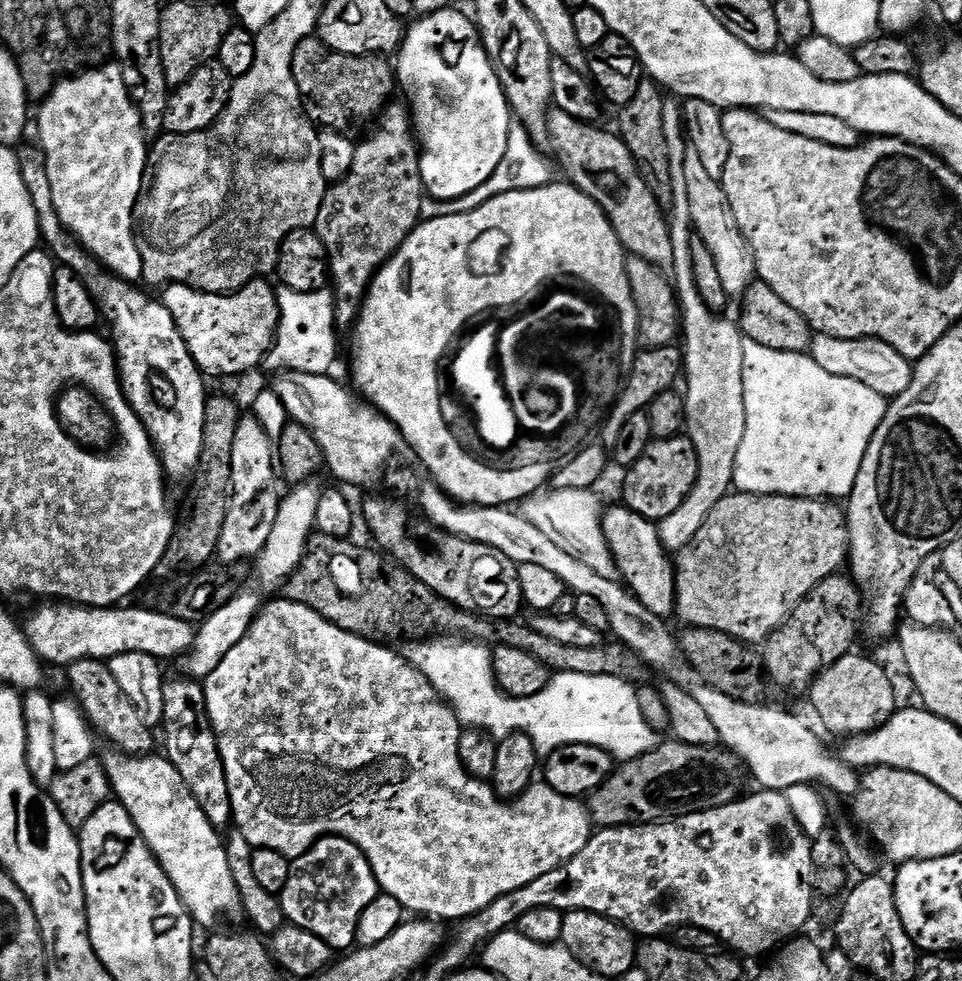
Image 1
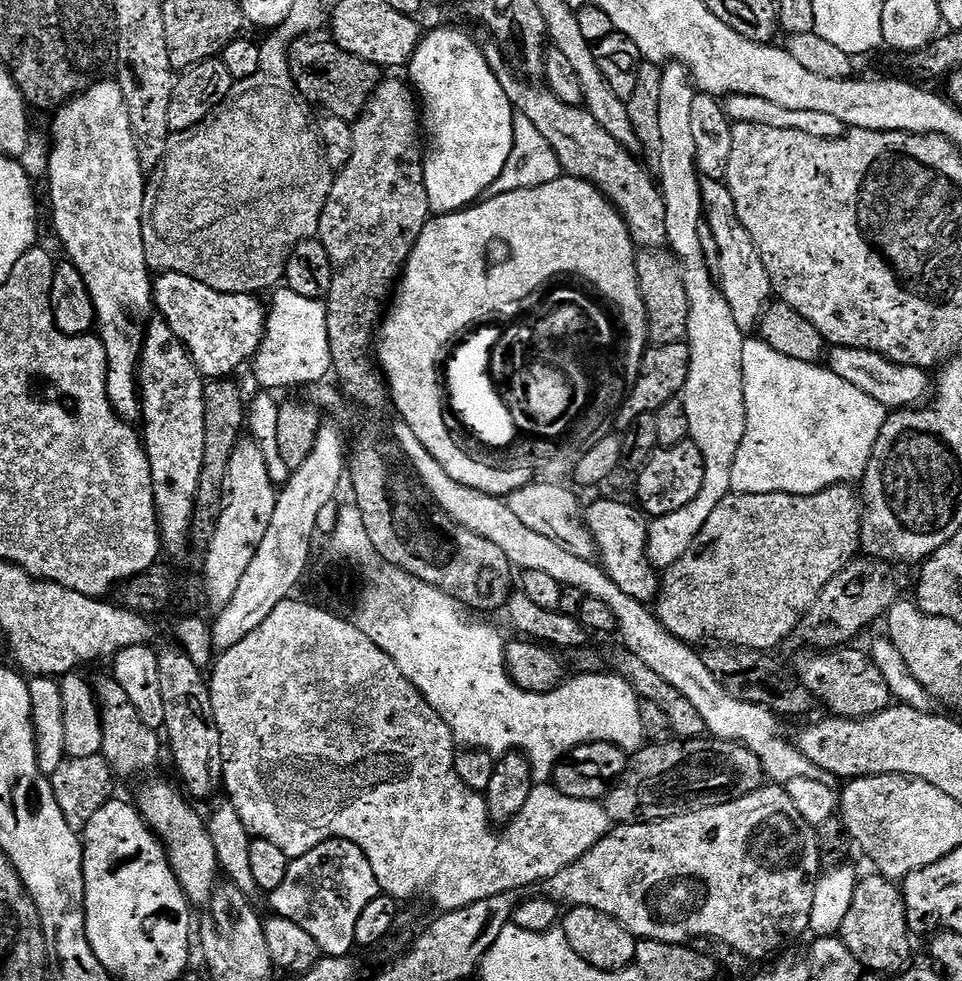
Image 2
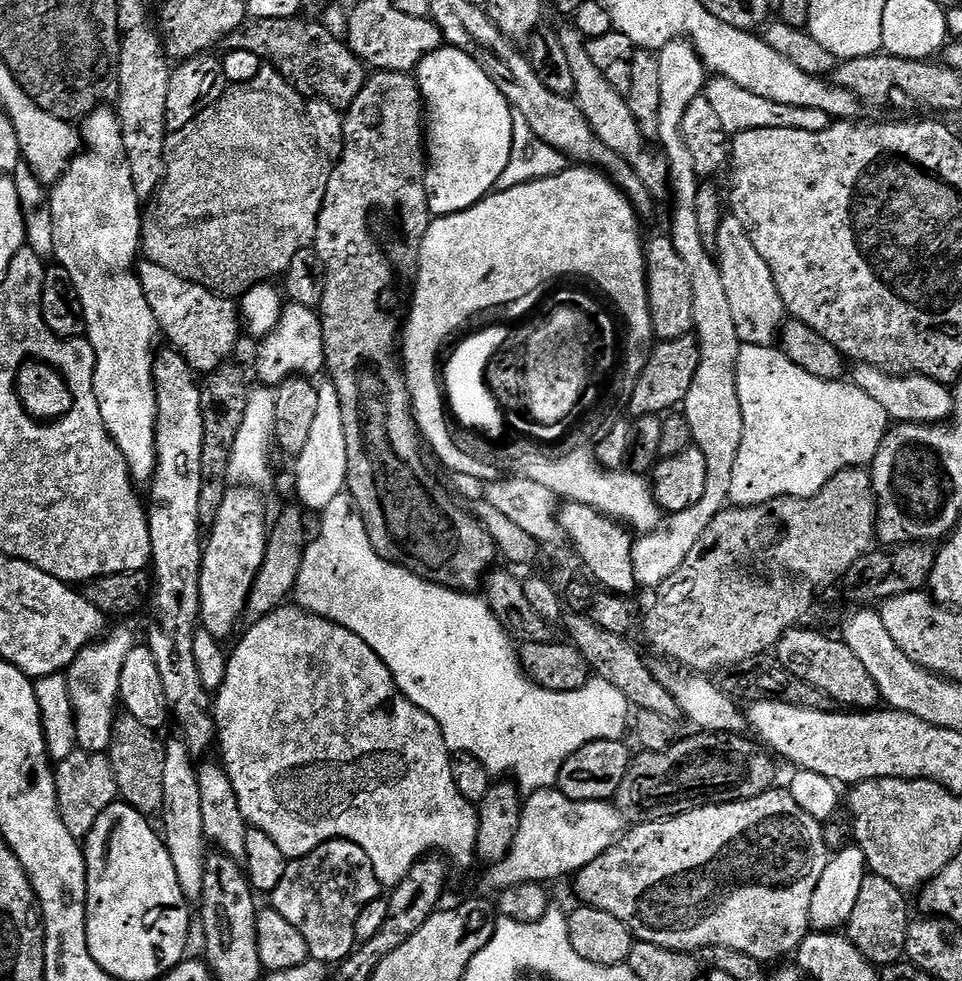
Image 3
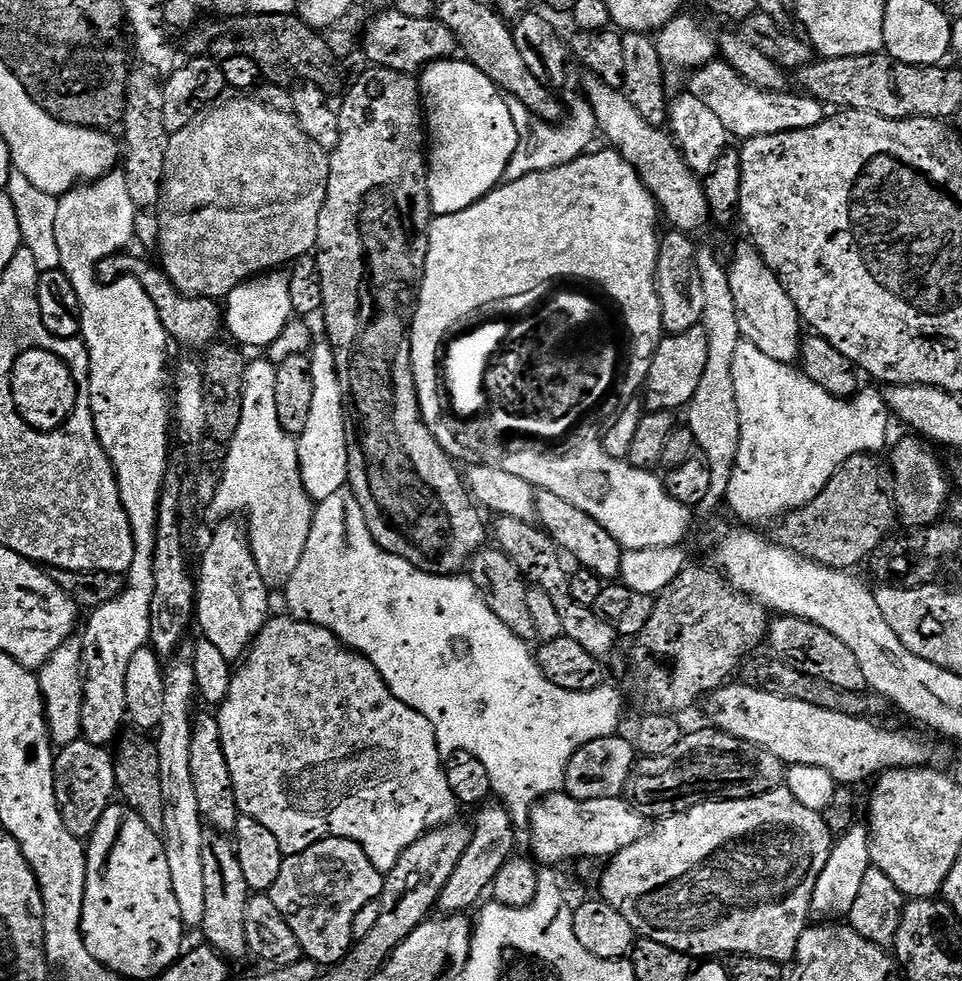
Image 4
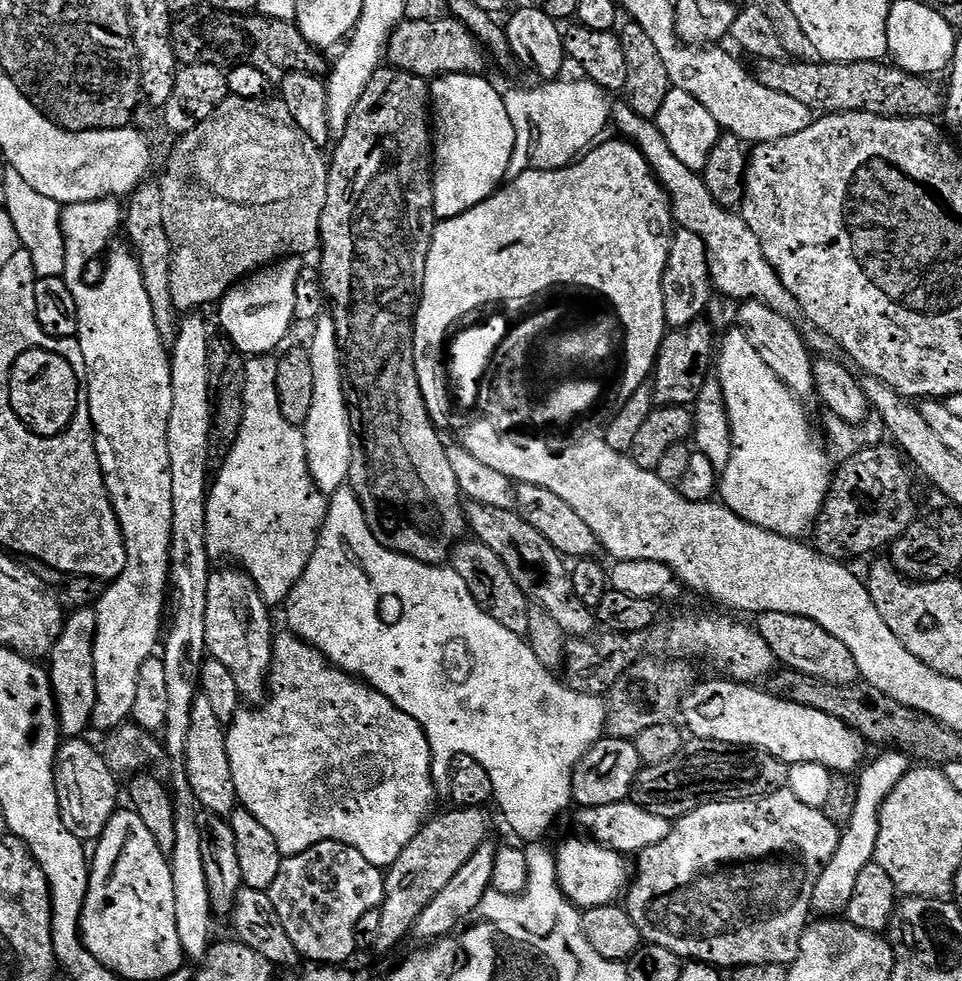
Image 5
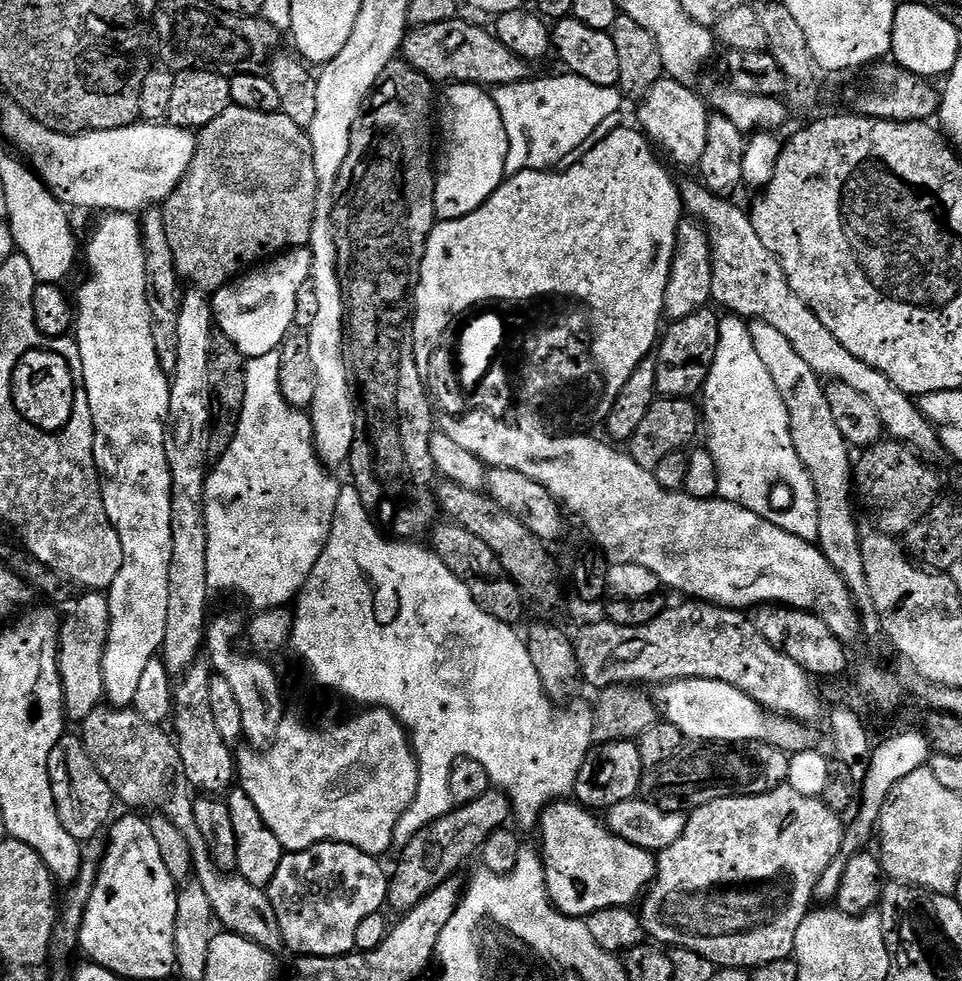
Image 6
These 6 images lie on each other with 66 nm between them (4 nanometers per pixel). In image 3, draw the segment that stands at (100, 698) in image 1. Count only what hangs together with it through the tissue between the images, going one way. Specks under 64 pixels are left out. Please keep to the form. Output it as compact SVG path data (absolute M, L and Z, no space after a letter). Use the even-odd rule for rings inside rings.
M120 714L114 722L110 746L106 753L114 770L119 799L149 818L155 817L155 812L157 815L164 811L162 777L166 763L166 750L165 741L160 740L160 735L157 729L138 722L138 718Z

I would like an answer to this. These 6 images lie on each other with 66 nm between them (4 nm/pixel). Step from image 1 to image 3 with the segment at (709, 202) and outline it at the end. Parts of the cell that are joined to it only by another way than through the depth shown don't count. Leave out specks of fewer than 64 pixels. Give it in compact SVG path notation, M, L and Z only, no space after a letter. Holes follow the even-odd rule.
M725 215L718 229L717 250L722 283L730 301L730 310L734 314L734 330L738 330L741 344L757 344L773 347L780 339L780 329L786 323L786 309L778 286L774 286L774 274L766 266L766 258L754 250L750 234L738 217Z

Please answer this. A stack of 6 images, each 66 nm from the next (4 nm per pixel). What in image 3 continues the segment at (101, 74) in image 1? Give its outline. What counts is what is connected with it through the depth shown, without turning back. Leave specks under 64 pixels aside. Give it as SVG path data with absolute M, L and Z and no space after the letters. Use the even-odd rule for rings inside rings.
M101 107L99 110L84 117L82 123L79 125L78 131L82 141L82 151L72 159L70 166L64 171L59 182L51 185L50 188L54 228L52 256L54 257L55 263L62 265L64 269L70 273L70 278L74 278L74 286L78 286L78 296L82 299L86 338L90 342L90 346L94 346L94 356L96 358L96 369L94 370L94 394L98 398L98 410L102 410L102 422L106 426L106 430L114 438L118 450L122 450L122 454L126 458L133 481L135 481L137 485L144 486L151 481L154 470L156 469L156 391L154 390L154 374L152 373L152 367L156 361L156 353L158 351L158 343L156 344L156 336L158 340L158 329L156 327L154 314L150 310L150 302L146 302L146 294L142 294L140 280L137 279L135 275L131 274L134 265L137 263L138 257L142 252L142 241L140 238L142 201L139 194L134 190L130 166L128 165L127 159L125 159L124 138L122 136L122 126L120 125L119 115L117 115L111 107Z

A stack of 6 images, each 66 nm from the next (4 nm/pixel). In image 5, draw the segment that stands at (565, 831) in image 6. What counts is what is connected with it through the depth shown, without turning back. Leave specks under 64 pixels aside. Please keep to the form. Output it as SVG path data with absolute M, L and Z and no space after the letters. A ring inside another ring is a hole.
M587 839L566 841L554 856L556 877L562 894L581 910L616 904L630 880L630 864L624 861L627 859L621 853L596 843L595 839Z

